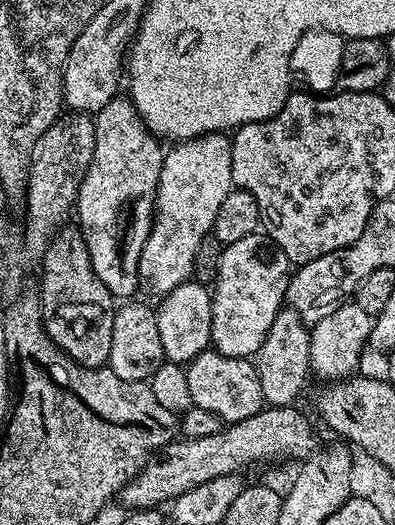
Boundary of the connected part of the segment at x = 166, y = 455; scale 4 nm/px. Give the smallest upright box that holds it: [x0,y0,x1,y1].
[121,406,316,508]

